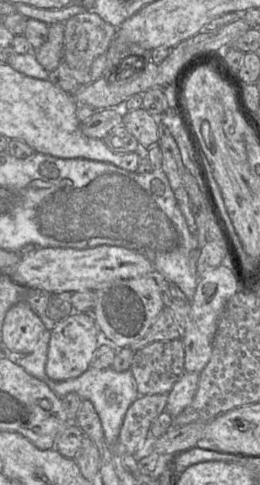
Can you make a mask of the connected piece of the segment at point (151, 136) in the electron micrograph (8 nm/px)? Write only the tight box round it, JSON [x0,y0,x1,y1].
[122,108,158,149]

